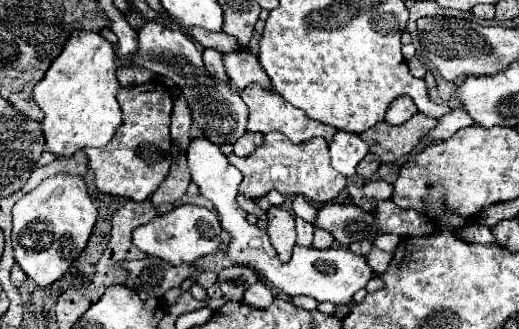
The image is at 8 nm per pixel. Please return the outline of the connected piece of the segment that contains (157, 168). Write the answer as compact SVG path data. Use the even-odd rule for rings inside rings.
M153 81L119 89L117 101L123 109L123 125L117 129L109 145L101 149L85 147L83 153L89 159L89 169L95 173L99 193L117 195L131 201L145 201L165 179L171 165L169 115L173 101L169 89L163 83Z

